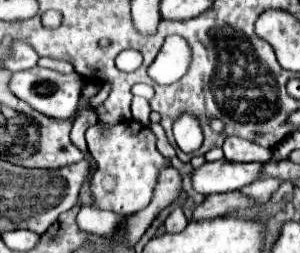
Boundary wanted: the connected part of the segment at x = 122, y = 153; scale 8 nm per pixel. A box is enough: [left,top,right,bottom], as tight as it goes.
[86,122,168,216]

